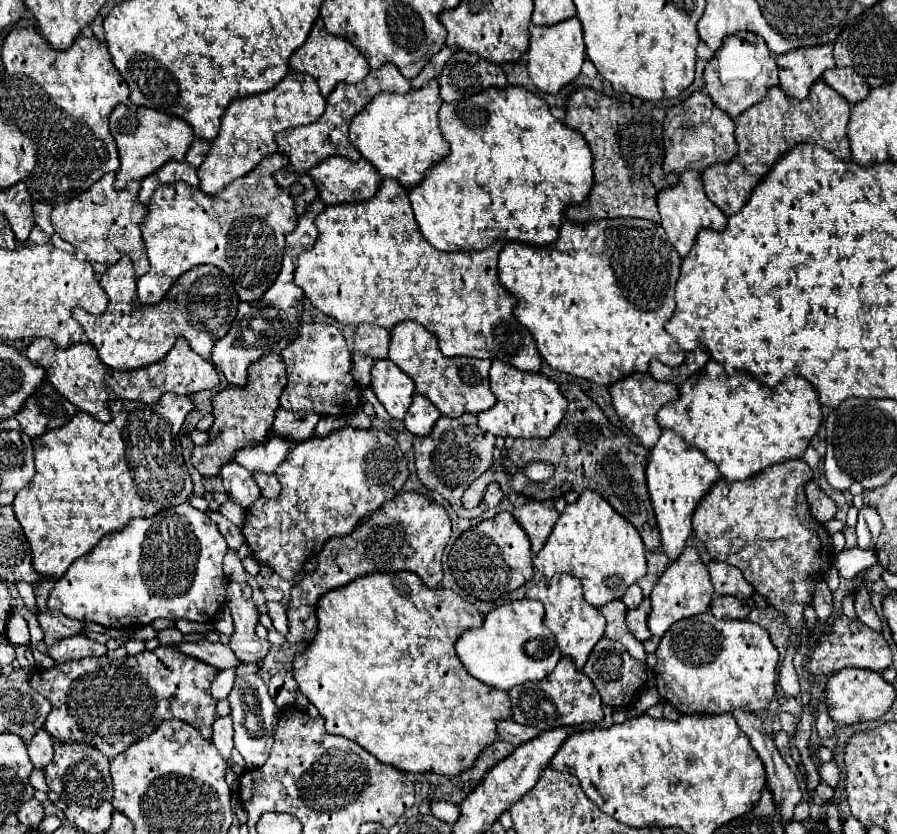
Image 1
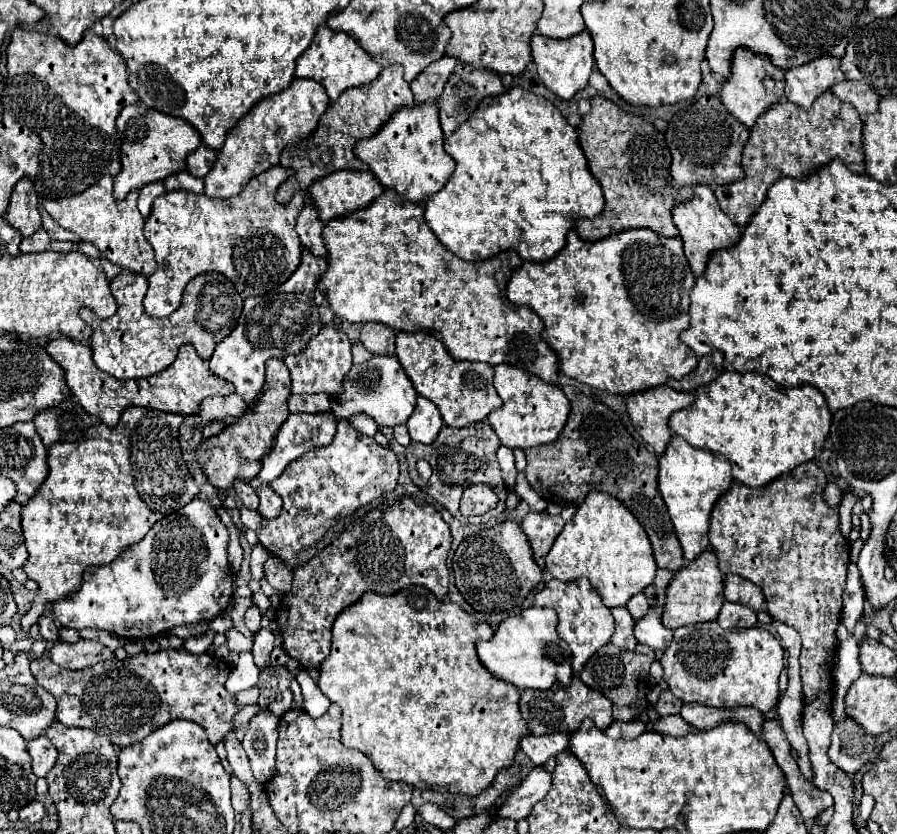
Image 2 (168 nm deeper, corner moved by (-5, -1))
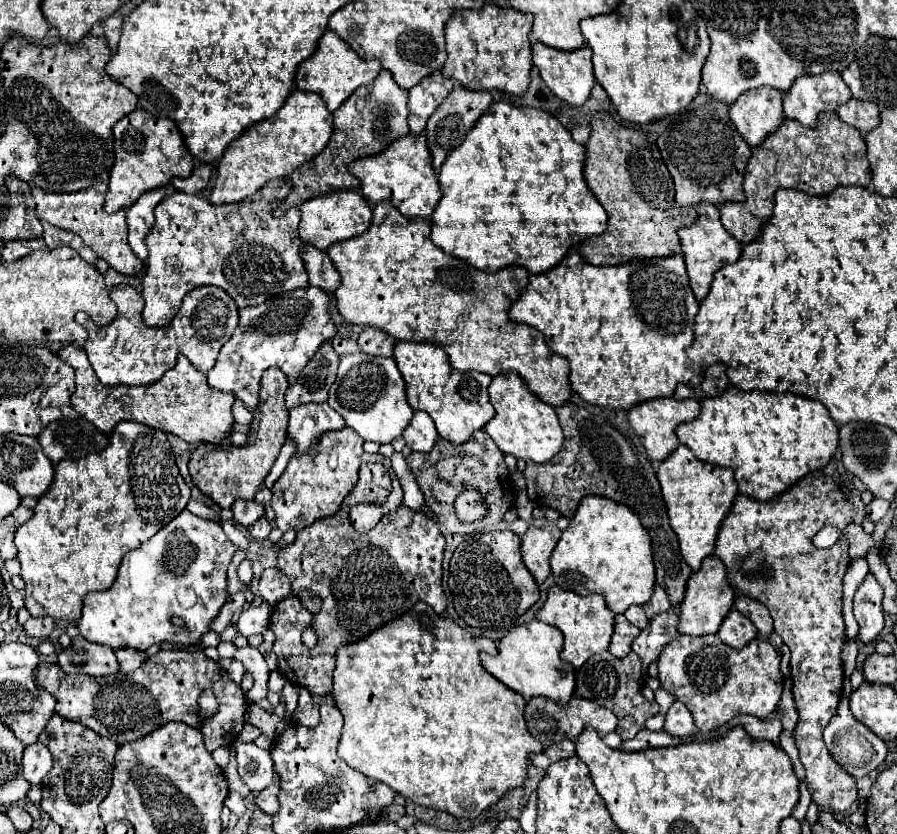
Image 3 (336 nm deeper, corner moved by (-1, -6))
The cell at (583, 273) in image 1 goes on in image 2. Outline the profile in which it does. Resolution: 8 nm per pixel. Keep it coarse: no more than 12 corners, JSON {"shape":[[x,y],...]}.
{"shape":[[652,230],[524,262],[560,370],[628,396],[698,366],[694,274]]}

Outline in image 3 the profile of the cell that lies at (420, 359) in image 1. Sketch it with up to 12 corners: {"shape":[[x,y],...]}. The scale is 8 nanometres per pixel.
{"shape":[[396,341],[410,407],[466,443],[496,411],[488,373],[460,373],[432,343]]}

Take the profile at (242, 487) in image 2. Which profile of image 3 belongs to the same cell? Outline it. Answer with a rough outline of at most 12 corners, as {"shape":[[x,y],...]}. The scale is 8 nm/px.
{"shape":[[236,499],[234,519],[250,527],[264,515],[260,503]]}

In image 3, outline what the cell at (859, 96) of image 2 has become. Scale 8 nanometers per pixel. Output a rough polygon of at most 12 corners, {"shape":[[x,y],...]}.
{"shape":[[850,99],[836,113],[844,123],[868,133],[880,123],[870,101]]}

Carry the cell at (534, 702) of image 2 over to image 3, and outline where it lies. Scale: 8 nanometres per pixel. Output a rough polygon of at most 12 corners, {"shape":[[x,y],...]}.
{"shape":[[578,695],[566,705],[534,697],[524,719],[544,747],[574,739],[586,725],[616,729],[610,709]]}

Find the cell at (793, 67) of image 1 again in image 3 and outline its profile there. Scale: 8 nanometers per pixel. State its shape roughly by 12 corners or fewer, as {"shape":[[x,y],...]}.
{"shape":[[836,71],[802,75],[784,93],[784,115],[814,127],[850,89]]}

